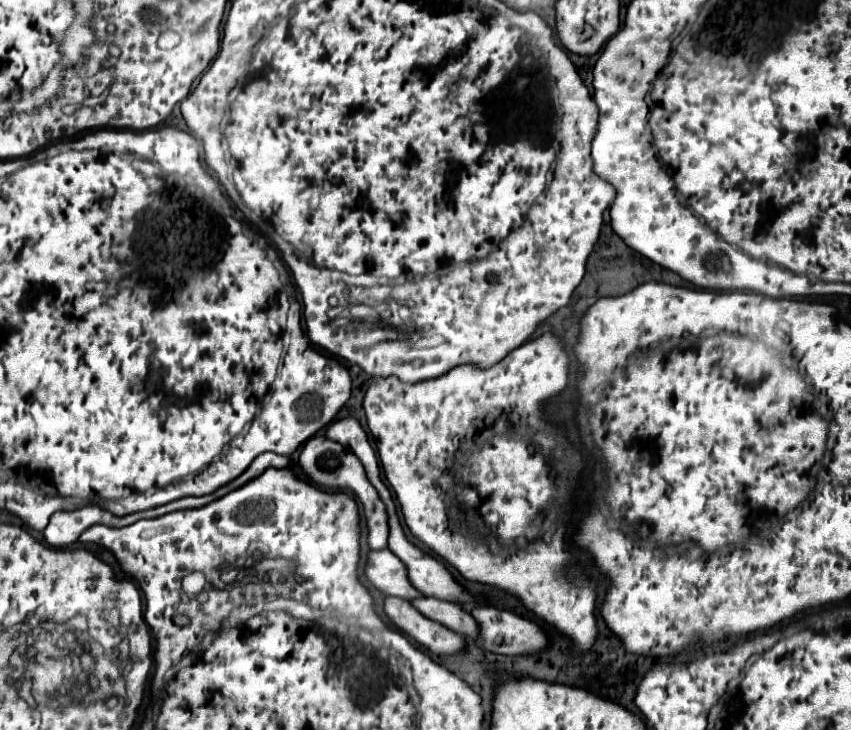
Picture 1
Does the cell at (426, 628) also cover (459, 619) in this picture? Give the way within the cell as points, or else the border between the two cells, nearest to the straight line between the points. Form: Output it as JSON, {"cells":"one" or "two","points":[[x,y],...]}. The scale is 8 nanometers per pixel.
{"cells":"two","points":[[410,602],[414,609],[417,609],[428,619],[441,623],[444,627],[449,627],[452,631],[463,636]]}

